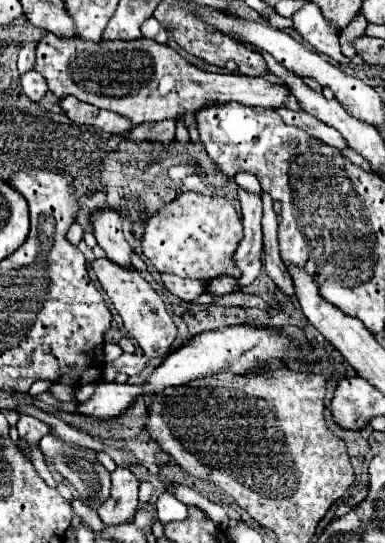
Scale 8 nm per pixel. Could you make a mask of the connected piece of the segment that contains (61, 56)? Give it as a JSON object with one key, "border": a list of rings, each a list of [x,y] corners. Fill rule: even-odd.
{"border":[[[46,33],[36,47],[36,71],[48,81],[48,87],[56,97],[62,99],[72,95],[84,103],[118,113],[132,125],[178,119],[184,111],[196,113],[204,107],[202,103],[236,101],[248,107],[276,109],[290,97],[288,87],[274,85],[262,77],[200,71],[172,47],[152,39],[92,43],[80,37],[60,39]]]}

